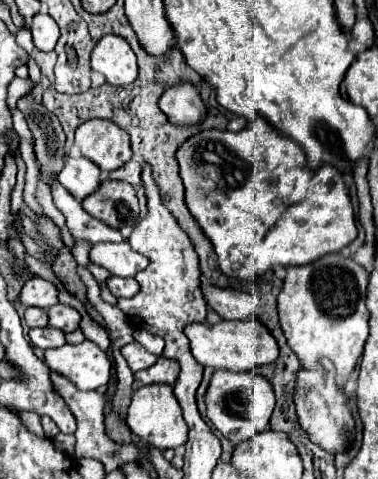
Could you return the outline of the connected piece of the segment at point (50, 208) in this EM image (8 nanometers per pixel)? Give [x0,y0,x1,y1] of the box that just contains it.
[35,156,72,248]

